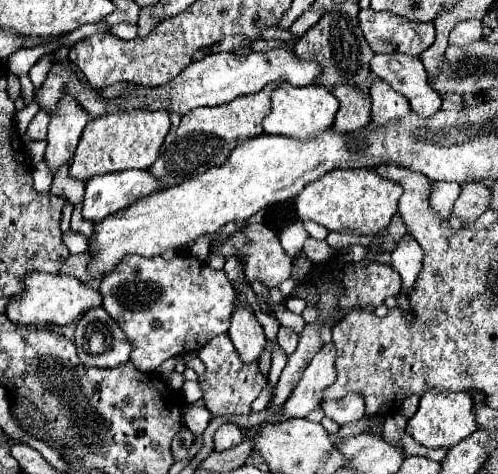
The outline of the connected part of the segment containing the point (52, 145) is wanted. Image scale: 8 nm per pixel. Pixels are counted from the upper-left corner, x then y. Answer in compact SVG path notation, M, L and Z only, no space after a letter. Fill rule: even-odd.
M64 97L60 101L48 125L48 147L44 153L44 161L52 173L56 173L56 169L62 165L70 165L82 129L88 121L92 121L92 117L88 117L88 113L84 113L84 109L80 109L72 97Z

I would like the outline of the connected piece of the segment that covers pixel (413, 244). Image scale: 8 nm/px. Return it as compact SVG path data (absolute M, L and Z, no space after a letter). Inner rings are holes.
M404 235L396 243L396 249L390 255L392 255L392 267L402 277L402 293L408 295L414 287L414 281L416 281L418 273L422 271L424 251L412 235Z

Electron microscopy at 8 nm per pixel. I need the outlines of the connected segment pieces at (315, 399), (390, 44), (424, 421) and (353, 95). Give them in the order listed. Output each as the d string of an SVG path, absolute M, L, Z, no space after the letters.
M330 341L314 355L310 365L304 369L304 375L298 381L296 389L284 403L282 413L288 419L306 417L310 411L320 407L322 391L336 381L334 361L336 361L336 347Z
M360 11L360 29L374 53L408 53L420 55L434 43L434 25L418 23L390 11Z
M426 391L420 397L418 411L408 419L406 433L410 433L420 445L424 447L440 447L450 449L468 435L472 435L478 429L472 413L472 397L468 393L436 393Z
M338 85L332 93L340 101L340 109L332 125L334 131L352 133L368 125L370 121L370 97L368 95L364 95L358 87L352 87L352 85Z

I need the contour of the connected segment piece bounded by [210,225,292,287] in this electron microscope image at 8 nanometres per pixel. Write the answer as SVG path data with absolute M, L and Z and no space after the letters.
M246 225L246 227L238 229L234 235L230 235L223 243L211 246L210 250L212 254L221 254L224 258L233 255L238 257L244 263L244 273L246 273L248 283L254 283L258 279L266 287L276 287L282 281L290 279L292 257L282 253L278 235L272 229L268 229L266 225Z

